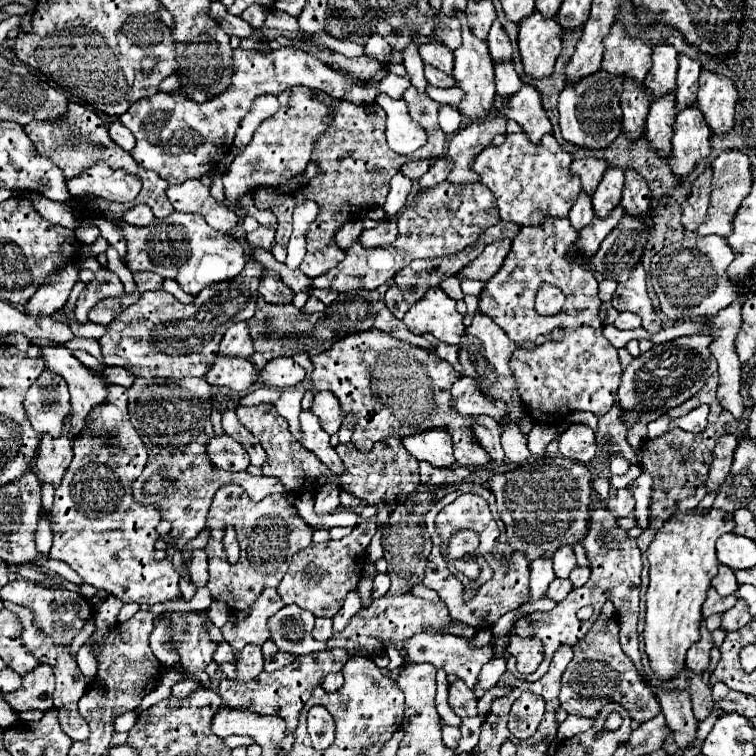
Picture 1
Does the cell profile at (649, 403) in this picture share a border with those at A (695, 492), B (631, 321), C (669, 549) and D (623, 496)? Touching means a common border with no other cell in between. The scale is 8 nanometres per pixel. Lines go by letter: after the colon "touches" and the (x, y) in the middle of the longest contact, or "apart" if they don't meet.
A: touches (692, 395)
B: apart
C: apart
D: apart

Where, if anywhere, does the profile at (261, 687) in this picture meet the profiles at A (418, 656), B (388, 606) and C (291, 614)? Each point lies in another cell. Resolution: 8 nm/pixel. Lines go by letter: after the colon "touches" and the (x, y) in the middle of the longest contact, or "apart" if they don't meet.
A: apart
B: touches (341, 649)
C: touches (311, 652)

